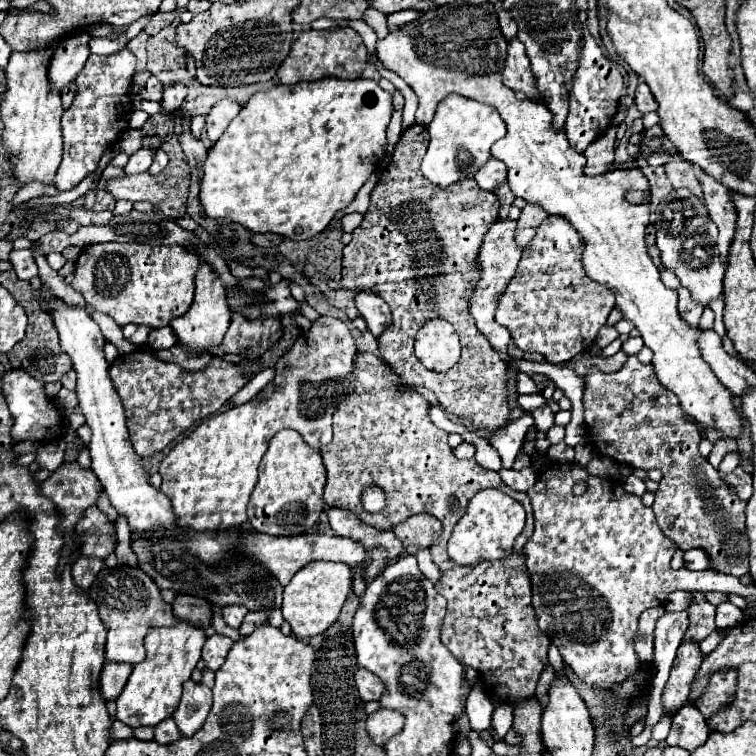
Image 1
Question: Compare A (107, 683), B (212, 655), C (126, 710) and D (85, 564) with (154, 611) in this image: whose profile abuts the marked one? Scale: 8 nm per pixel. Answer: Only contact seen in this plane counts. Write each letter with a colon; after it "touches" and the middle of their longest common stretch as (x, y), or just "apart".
A: touches (120, 662)
B: apart
C: touches (146, 635)
D: touches (95, 578)

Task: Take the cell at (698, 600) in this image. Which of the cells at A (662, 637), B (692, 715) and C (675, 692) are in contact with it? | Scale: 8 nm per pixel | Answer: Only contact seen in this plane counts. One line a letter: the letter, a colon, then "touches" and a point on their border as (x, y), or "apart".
A: touches (689, 623)
B: apart
C: touches (692, 639)

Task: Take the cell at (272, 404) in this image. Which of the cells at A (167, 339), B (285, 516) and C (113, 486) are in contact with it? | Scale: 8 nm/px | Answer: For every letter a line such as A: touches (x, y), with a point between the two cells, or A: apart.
A: apart
B: touches (264, 454)
C: touches (171, 508)

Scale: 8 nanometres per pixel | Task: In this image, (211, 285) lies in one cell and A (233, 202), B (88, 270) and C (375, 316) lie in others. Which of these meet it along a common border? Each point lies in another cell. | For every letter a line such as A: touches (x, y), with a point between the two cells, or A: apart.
A: apart
B: touches (193, 294)
C: apart

